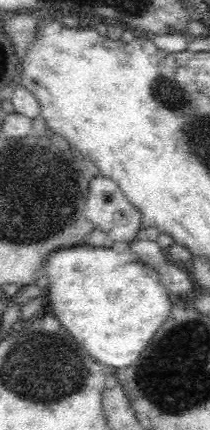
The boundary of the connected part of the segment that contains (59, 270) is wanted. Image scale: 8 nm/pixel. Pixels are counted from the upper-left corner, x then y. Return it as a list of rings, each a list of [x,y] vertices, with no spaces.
[[[78,244],[53,250],[44,262],[49,278],[49,297],[55,317],[73,336],[75,342],[100,365],[128,368],[148,346],[152,336],[170,316],[172,296],[162,286],[156,265],[142,263],[132,252],[116,252],[112,248]]]

